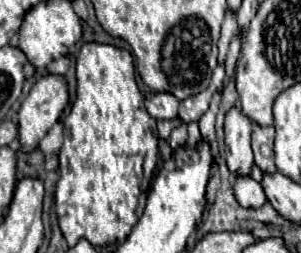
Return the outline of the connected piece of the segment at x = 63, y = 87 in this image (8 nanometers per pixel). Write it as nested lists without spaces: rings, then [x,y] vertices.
[[[61,74],[39,78],[19,108],[19,134],[23,150],[35,150],[39,140],[59,120],[69,104],[69,84]]]

